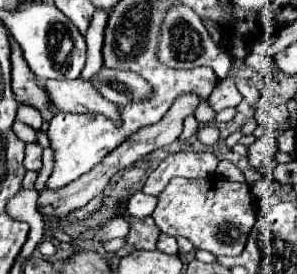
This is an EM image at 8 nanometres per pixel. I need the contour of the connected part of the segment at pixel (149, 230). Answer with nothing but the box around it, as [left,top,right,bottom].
[118,204,160,256]

